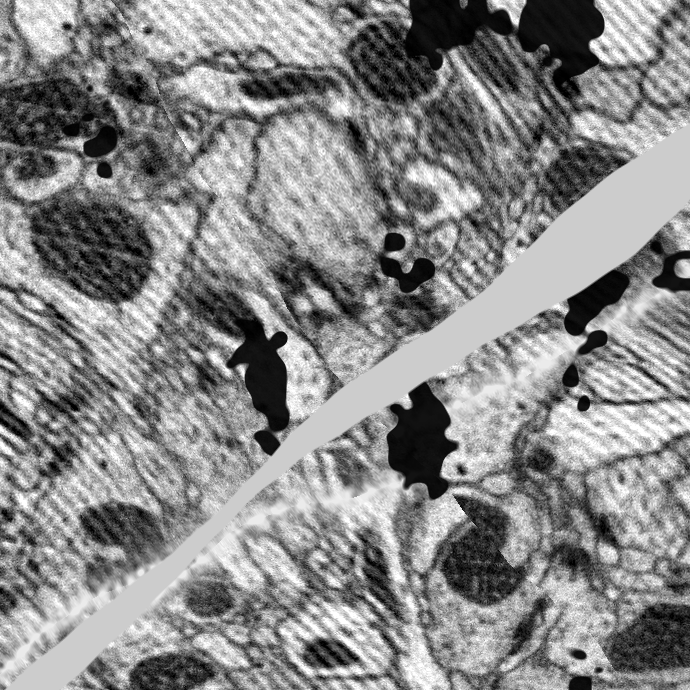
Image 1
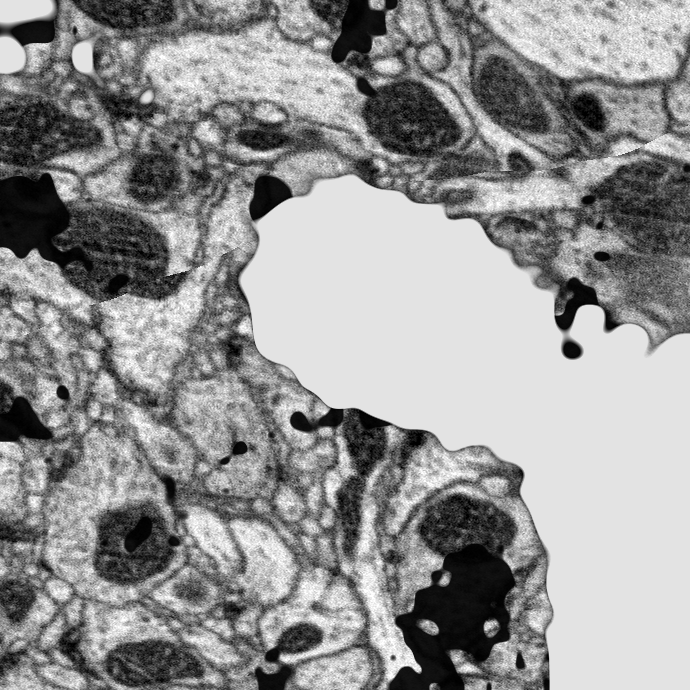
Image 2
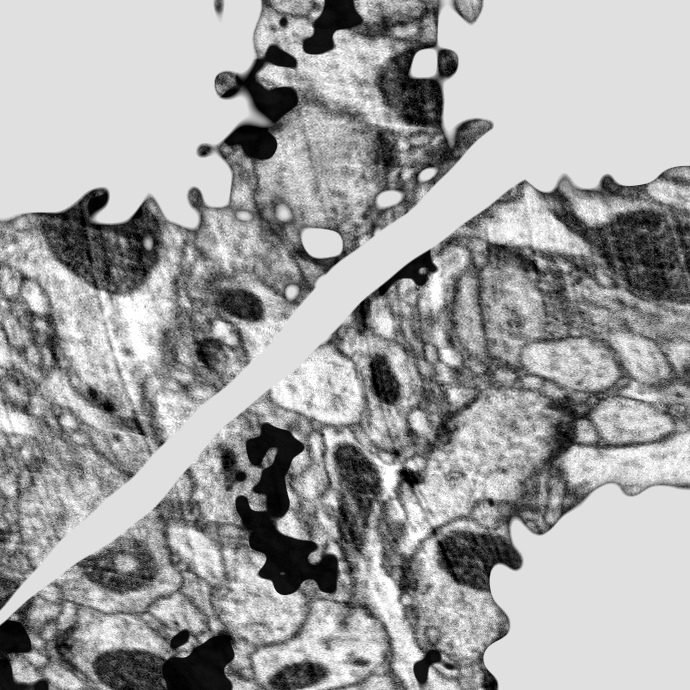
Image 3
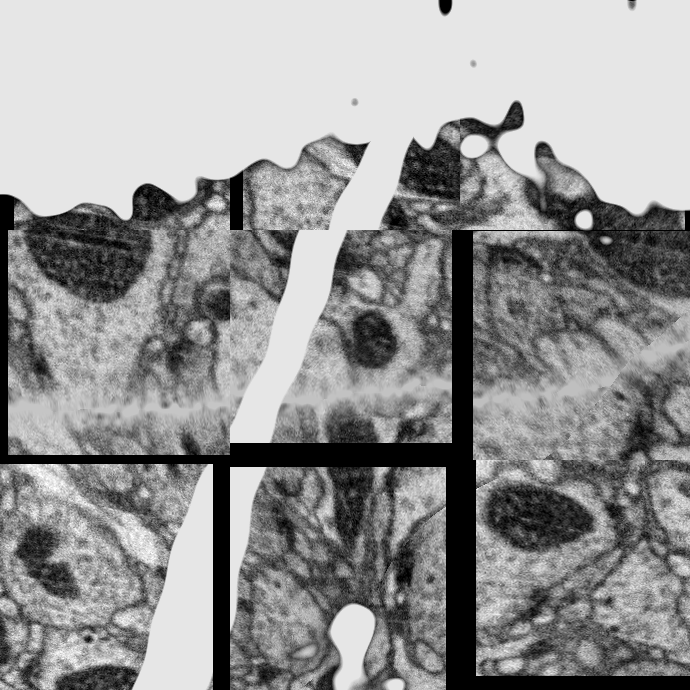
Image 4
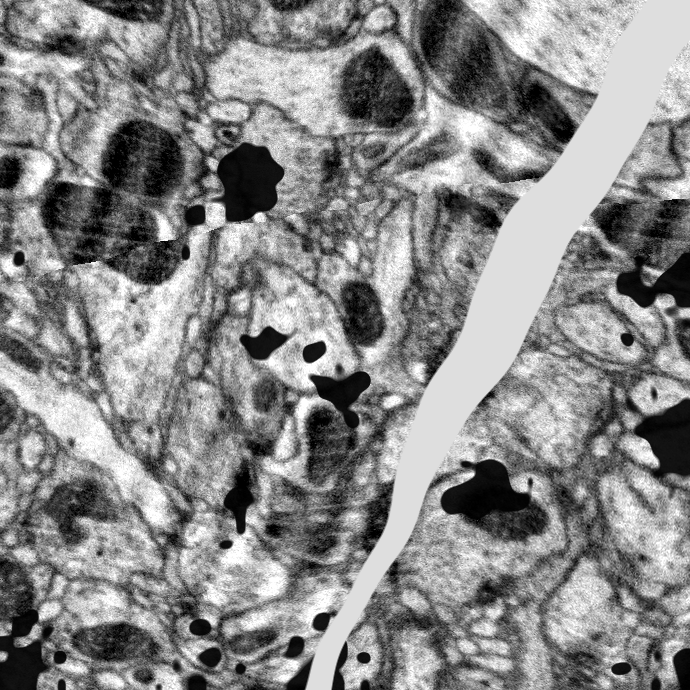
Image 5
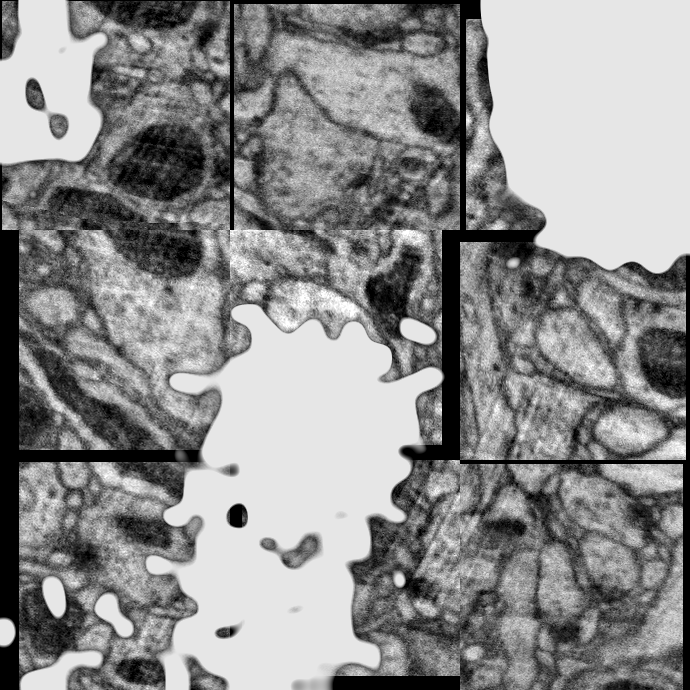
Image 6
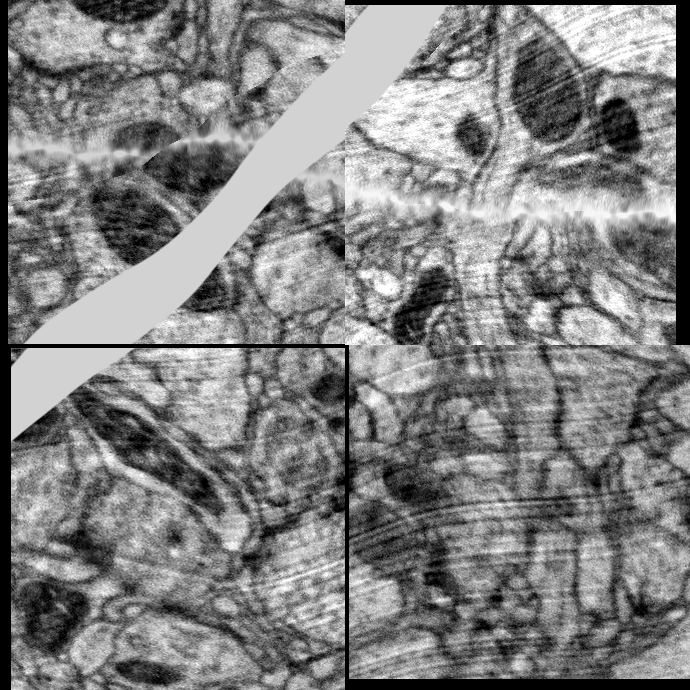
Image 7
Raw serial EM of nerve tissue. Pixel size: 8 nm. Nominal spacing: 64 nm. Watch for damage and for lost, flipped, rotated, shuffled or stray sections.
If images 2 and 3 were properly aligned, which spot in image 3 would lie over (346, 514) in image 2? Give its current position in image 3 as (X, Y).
(349, 547)

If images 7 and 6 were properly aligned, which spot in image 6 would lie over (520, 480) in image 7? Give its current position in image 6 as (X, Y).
(481, 509)

